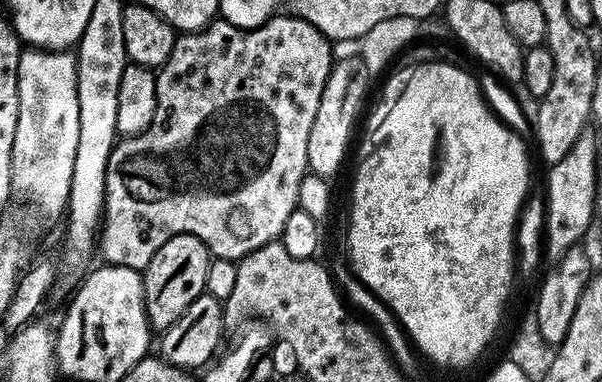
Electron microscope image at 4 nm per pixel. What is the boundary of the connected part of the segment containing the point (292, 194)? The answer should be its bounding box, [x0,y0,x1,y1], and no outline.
[98,16,334,272]

